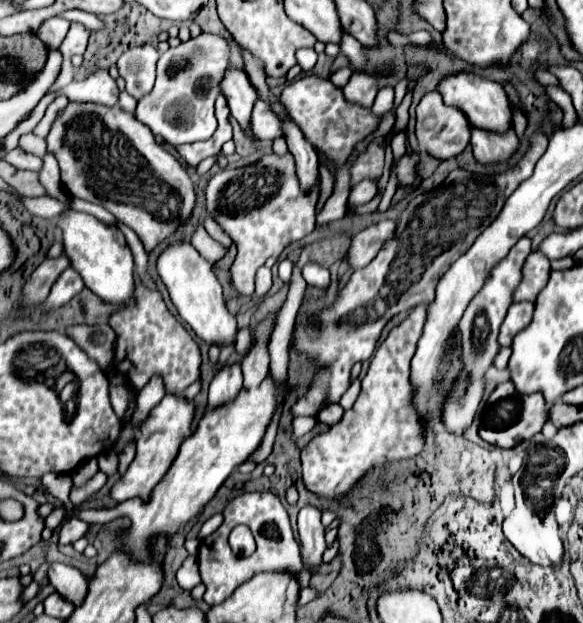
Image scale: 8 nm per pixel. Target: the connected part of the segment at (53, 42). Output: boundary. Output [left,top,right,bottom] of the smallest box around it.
[36,17,70,49]

